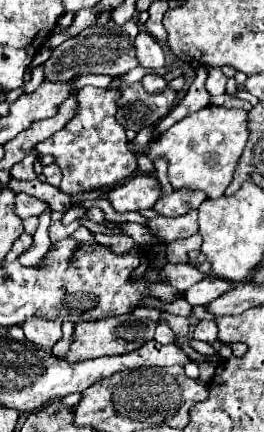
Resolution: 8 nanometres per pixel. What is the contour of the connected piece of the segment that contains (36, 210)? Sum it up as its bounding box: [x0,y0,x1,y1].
[16,193,50,219]

